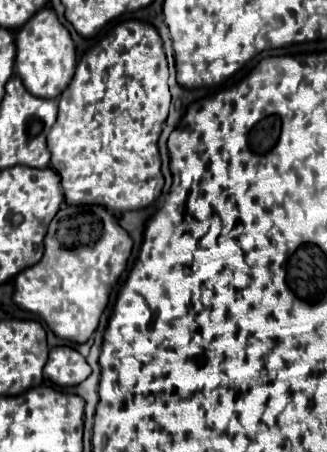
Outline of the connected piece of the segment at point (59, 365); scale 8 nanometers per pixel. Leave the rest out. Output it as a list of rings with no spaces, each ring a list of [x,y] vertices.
[[[54,347],[50,351],[44,375],[60,387],[74,387],[90,375],[90,365],[72,347]]]

